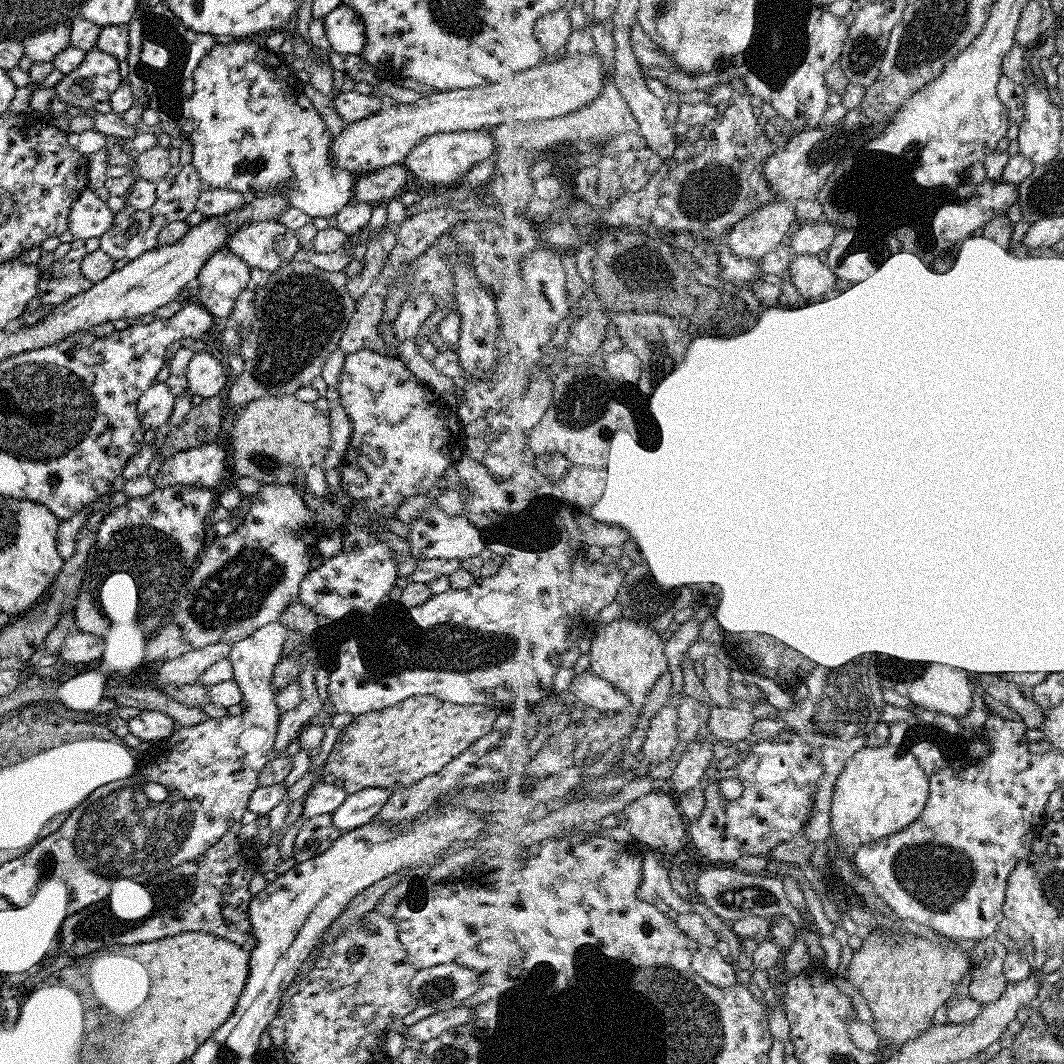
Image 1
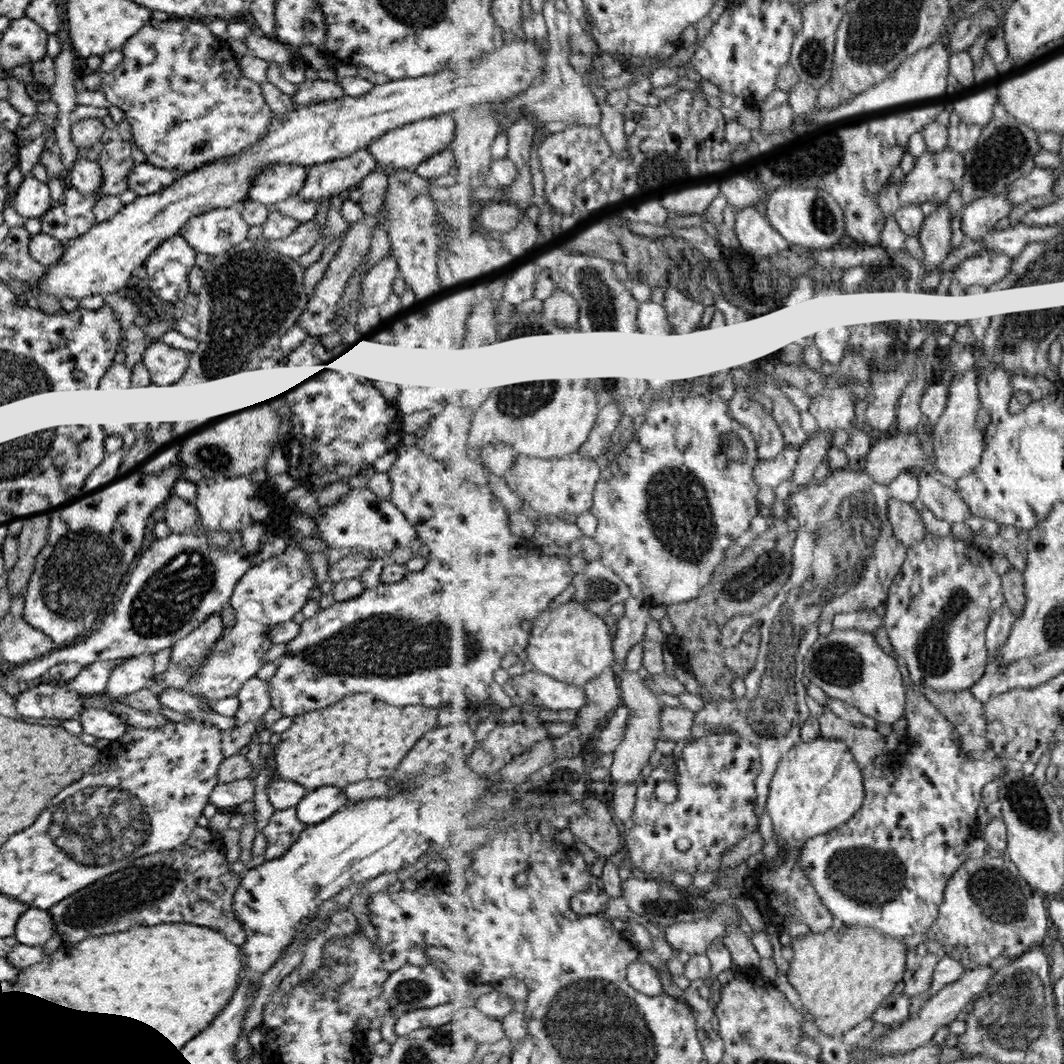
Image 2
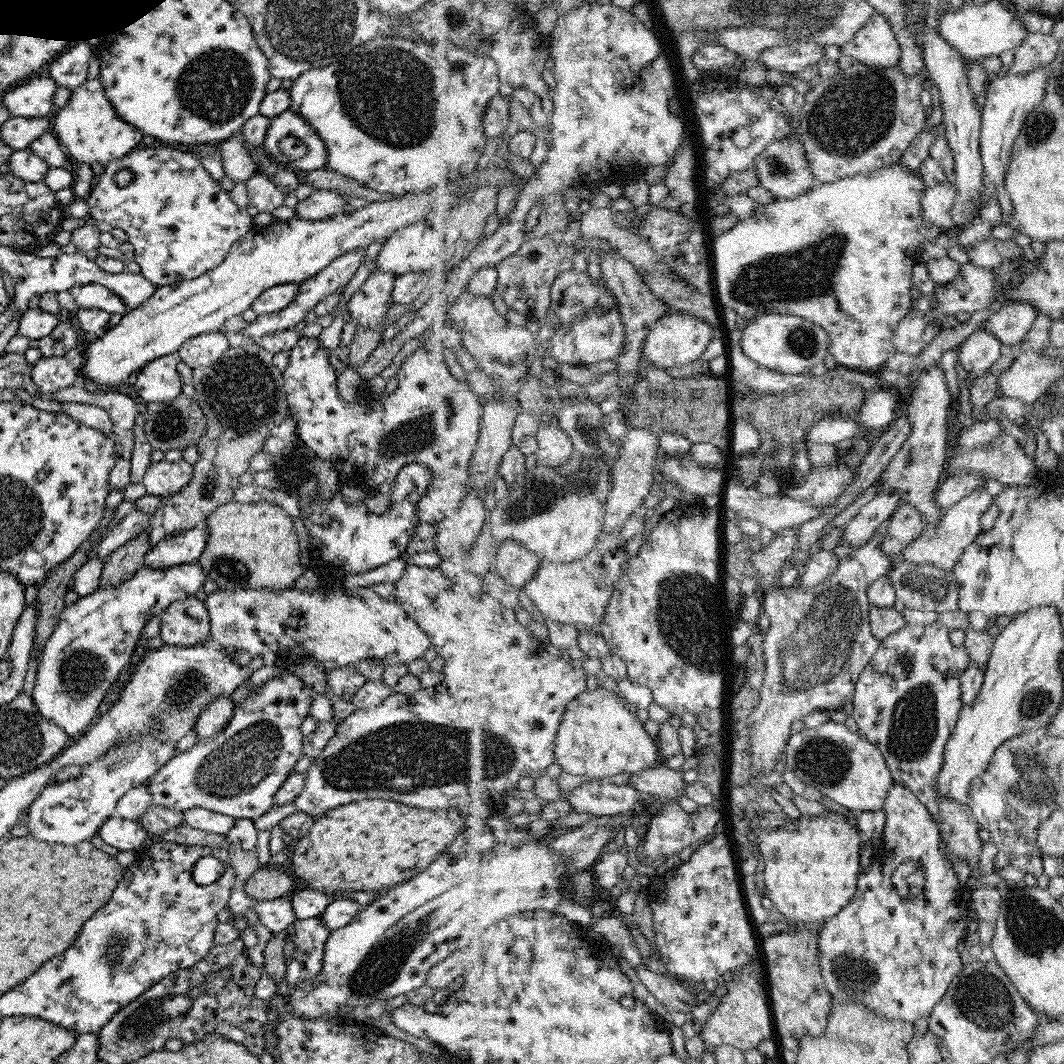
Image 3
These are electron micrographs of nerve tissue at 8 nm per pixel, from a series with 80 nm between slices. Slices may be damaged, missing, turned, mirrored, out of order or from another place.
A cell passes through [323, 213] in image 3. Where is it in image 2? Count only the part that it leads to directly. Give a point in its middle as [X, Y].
[309, 92]

